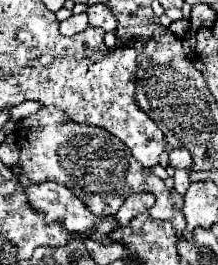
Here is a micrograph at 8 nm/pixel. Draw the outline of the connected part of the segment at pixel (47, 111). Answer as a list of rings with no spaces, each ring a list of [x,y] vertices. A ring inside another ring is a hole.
[[[43,106],[37,114],[19,122],[17,136],[21,148],[17,166],[31,182],[41,184],[51,180],[67,186],[97,216],[113,216],[131,194],[153,192],[157,202],[151,208],[151,216],[157,220],[173,222],[181,238],[185,218],[183,212],[173,204],[165,182],[153,176],[151,170],[139,166],[129,148],[107,130],[99,126],[81,126],[65,112],[55,110],[55,106]]]

